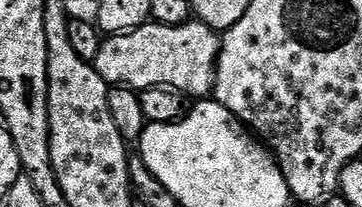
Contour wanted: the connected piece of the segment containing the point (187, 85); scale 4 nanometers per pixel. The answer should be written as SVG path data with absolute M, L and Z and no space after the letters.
M149 21L144 27L135 31L127 31L123 35L112 35L104 38L99 44L99 52L94 61L95 72L107 82L108 85L129 87L133 91L147 91L151 87L166 87L178 91L184 97L207 97L212 94L215 86L215 65L219 62L219 49L221 39L205 23L192 21L182 23L176 27L161 25Z

